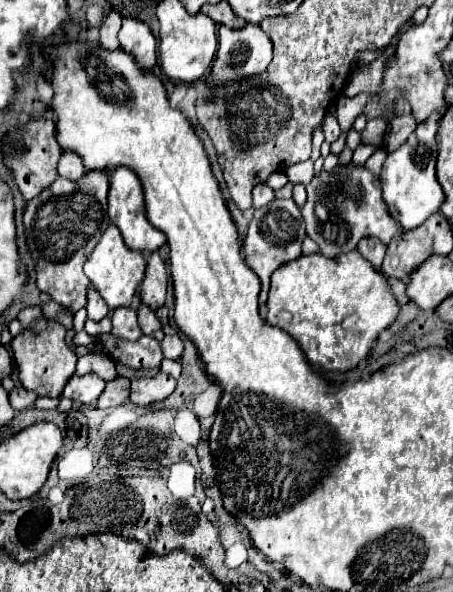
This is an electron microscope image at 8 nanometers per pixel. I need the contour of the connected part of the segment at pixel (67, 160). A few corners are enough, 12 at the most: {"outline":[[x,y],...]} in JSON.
{"outline":[[62,151],[58,175],[76,181],[84,165],[76,153]]}

